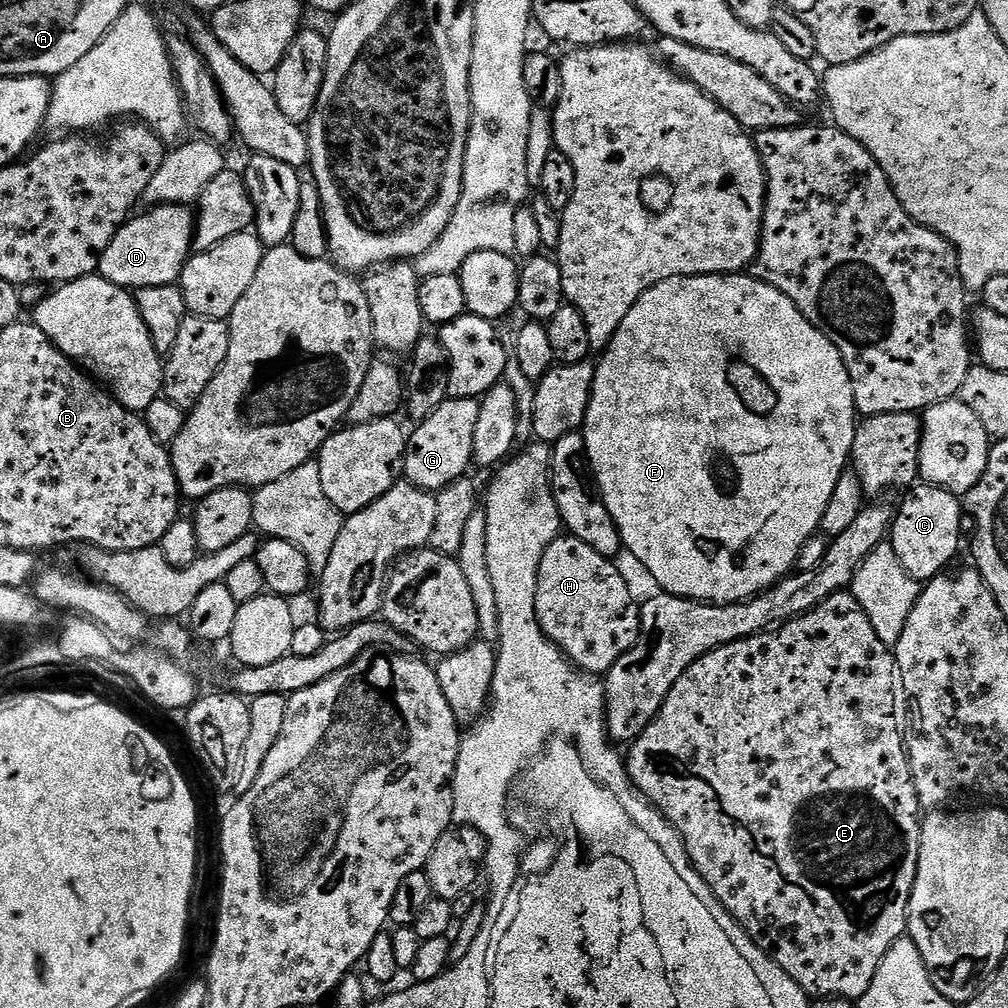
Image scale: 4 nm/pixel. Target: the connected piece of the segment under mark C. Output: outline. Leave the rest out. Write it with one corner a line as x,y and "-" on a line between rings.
927,482
909,487
904,494
904,501
900,508
898,504
892,517
890,543
894,554
898,554
898,562
906,566
910,575
915,580
927,582
941,575
960,552
960,527
964,520
966,524
962,500
957,493

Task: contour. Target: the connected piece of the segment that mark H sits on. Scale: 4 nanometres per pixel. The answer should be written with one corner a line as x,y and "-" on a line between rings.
561,534
546,546
538,566
534,598
536,620
545,636
584,674
607,674
618,657
626,654
640,636
640,604
632,597
627,578
612,564
615,563
609,557
598,554
598,550
586,546
586,542
570,534

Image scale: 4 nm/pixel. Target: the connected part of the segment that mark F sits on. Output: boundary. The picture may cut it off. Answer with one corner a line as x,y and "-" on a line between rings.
729,274
729,275
726,275
726,276
675,276
675,277
674,277
674,278
670,278
670,279
669,279
669,280
663,280
663,282
662,282
662,283
661,283
661,284
656,284
656,285
655,285
655,286
653,286
653,287
652,287
652,288
651,288
651,289
650,289
650,290
646,290
646,291
645,291
645,292
643,292
643,293
642,293
642,295
640,295
640,297
639,297
639,298
638,298
638,302
634,302
634,306
633,306
633,307
632,307
632,309
631,309
631,310
630,310
630,314
626,314
626,318
622,318
622,326
618,326
618,330
617,330
617,331
616,331
616,333
615,333
615,334
614,334
614,338
613,338
613,339
612,339
612,340
611,340
611,341
610,341
610,342
609,342
609,343
608,343
608,346
607,346
607,348
605,348
605,349
603,349
603,351
601,351
601,352
600,352
600,353
599,353
599,356
600,356
600,360
599,360
599,359
598,359
598,363
597,363
597,364
596,364
596,365
595,365
595,367
596,367
596,377
594,377
594,378
593,378
593,388
592,388
592,396
591,396
591,398
590,398
590,399
589,399
589,408
588,408
588,409
587,409
587,410
586,410
586,414
585,414
585,420
584,420
584,424
583,424
583,427
582,427
582,431
583,431
583,433
584,433
584,450
585,450
585,453
586,453
586,460
587,460
587,463
588,463
588,464
589,464
589,465
590,465
590,472
591,472
591,475
592,475
592,476
593,476
593,477
594,477
594,479
595,479
595,481
596,481
596,487
597,487
597,488
599,488
599,489
600,489
600,496
601,496
601,498
602,498
602,499
603,499
603,500
604,500
604,505
605,505
605,506
606,506
606,510
610,510
610,518
614,518
614,526
618,526
618,534
619,534
619,535
620,535
620,543
621,543
621,545
623,545
623,547
624,547
624,548
625,548
625,549
626,549
626,552
629,552
629,554
630,554
630,555
632,555
632,556
633,556
633,558
634,558
634,559
636,559
636,560
637,560
637,562
638,562
638,563
640,563
640,564
641,564
641,566
642,566
642,567
644,567
644,568
645,568
645,570
646,570
646,571
648,571
648,572
649,572
649,574
650,574
650,575
652,575
652,580
653,580
653,582
654,582
654,583
656,583
656,584
657,584
657,586
658,586
658,587
660,587
660,588
657,588
657,589
659,589
659,591
660,591
660,592
661,592
661,593
664,593
664,594
667,594
667,595
669,595
669,596
681,596
681,597
682,597
682,598
683,598
683,599
684,599
684,600
702,600
702,601
705,601
705,602
707,602
707,603
710,603
710,604
736,604
736,603
737,603
737,601
739,601
739,600
748,600
748,599
749,599
749,597
751,597
751,596
756,596
756,595
758,595
758,593
760,593
760,592
765,592
765,591
766,591
766,589
767,589
767,588
771,588
771,587
772,587
772,585
773,585
773,584
776,584
776,583
778,583
778,581
779,581
779,580
782,580
782,579
784,579
784,577
785,577
785,576
787,576
787,575
789,575
789,573
791,573
791,572
792,572
792,571
793,571
793,568
794,568
794,567
795,567
795,565
796,565
796,559
798,559
798,558
799,558
799,557
800,557
800,551
801,551
801,550
802,550
802,546
803,546
803,545
804,545
804,544
806,544
806,543
809,543
809,541
811,541
811,540
812,540
812,539
813,539
813,538
812,538
812,537
811,537
811,536
812,536
812,535
814,535
814,534
815,534
815,535
817,535
817,532
818,532
818,529
819,529
819,526
820,526
820,523
821,523
821,522
822,522
822,514
824,514
824,513
825,513
825,512
826,512
826,505
827,505
827,503
829,503
829,502
830,502
830,497
831,497
831,496
833,496
833,495
834,495
834,486
838,486
838,478
839,478
839,477
840,477
840,476
841,476
841,474
842,474
842,473
843,473
843,472
844,472
844,471
845,471
845,470
846,470
846,469
847,469
847,468
848,468
848,467
849,467
849,464
850,464
850,457
851,457
851,454
852,454
852,447
853,447
853,446
854,446
854,434
855,434
855,433
856,433
856,425
857,425
857,423
858,423
858,413
857,413
857,411
856,411
856,403
855,403
855,402
854,402
854,390
853,390
853,389
852,389
852,383
851,383
851,382
850,382
850,374
849,374
849,373
848,373
848,371
847,371
847,370
846,370
846,366
845,366
845,365
844,365
844,363
843,363
843,362
842,362
842,354
841,354
841,353
840,353
840,351
839,351
839,350
838,350
838,346
834,346
834,342
830,342
830,338
826,338
826,334
822,334
822,330
818,330
818,329
817,329
817,328
816,328
816,327
815,327
815,326
814,326
814,325
812,325
812,324
811,324
811,323
810,323
810,322
809,322
809,321
808,321
808,320
807,320
807,318
805,318
805,317
804,317
804,315
803,315
803,314
802,314
802,310
798,310
798,306
794,306
794,302
790,302
790,298
786,298
786,294
782,294
782,290
778,290
778,289
777,289
777,288
775,288
775,287
774,287
774,285
772,285
772,284
768,284
768,283
766,283
766,282
765,282
765,280
761,280
761,279
759,279
759,278
757,278
757,277
756,277
756,276
755,276
755,275
752,275
752,274

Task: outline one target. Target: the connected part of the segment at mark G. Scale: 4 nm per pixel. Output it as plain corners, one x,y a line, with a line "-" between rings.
449,398
444,401
442,406
438,406
438,410
434,410
434,414
430,414
430,418
419,421
413,427
416,429
410,432
404,449
403,475
406,477
407,483
414,484
417,488
423,488
425,492
436,494
440,489
463,477
468,472
468,467
473,467
474,426
478,422
479,409
479,399
462,398
457,400

